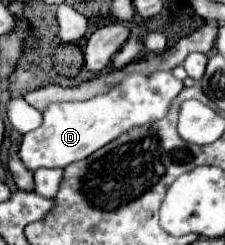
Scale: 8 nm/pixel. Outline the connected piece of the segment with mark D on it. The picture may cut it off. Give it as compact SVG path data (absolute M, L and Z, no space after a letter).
M156 72L152 76L130 74L108 94L94 96L86 102L62 102L52 104L44 110L44 122L32 132L24 134L20 144L20 160L28 170L38 168L66 168L72 162L88 158L100 146L112 142L120 134L128 132L132 126L148 124L164 118L170 102L184 88L172 72Z

